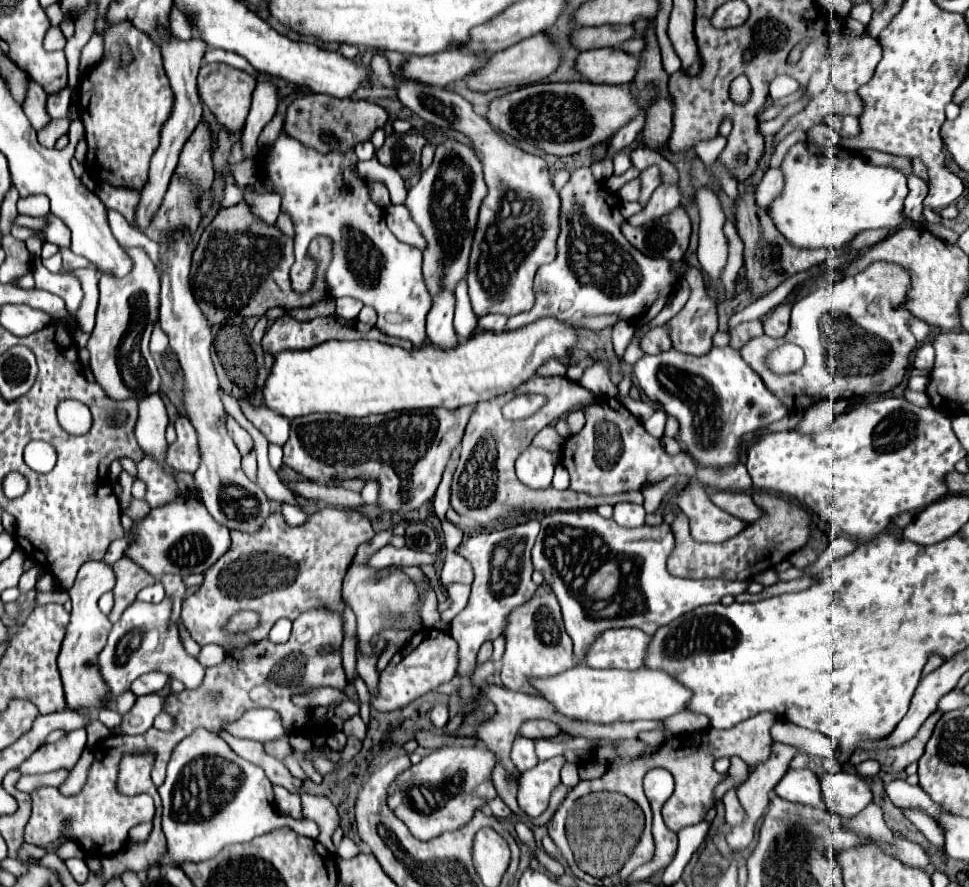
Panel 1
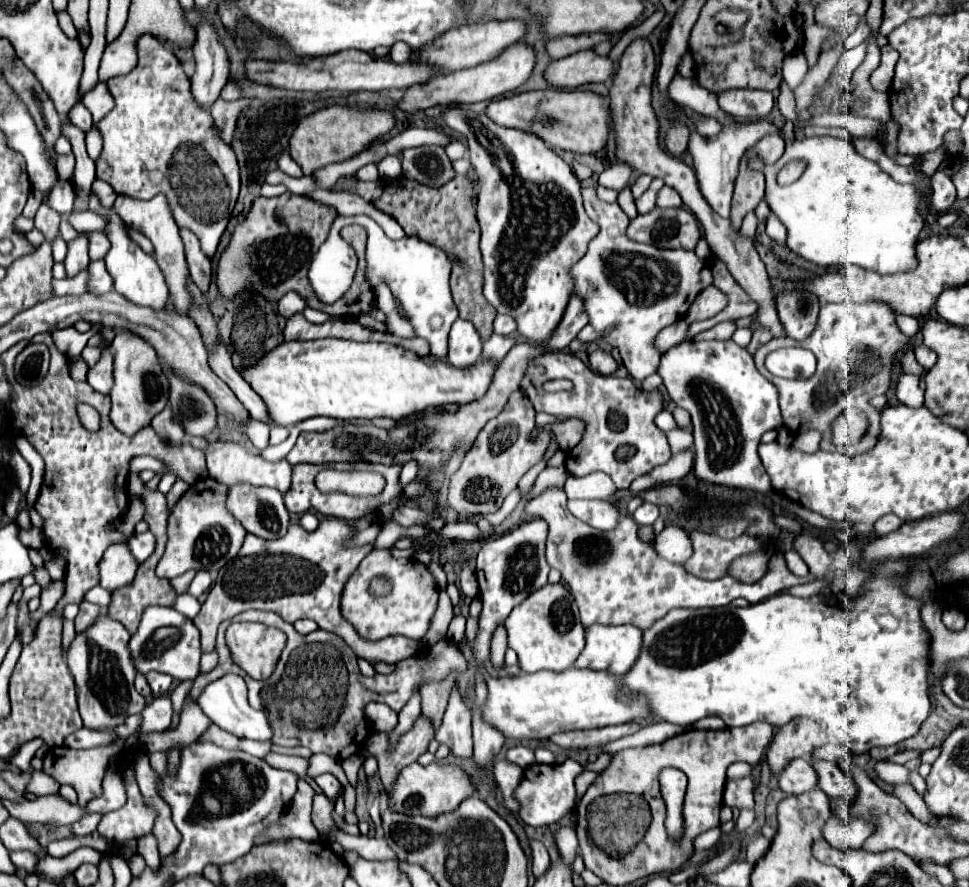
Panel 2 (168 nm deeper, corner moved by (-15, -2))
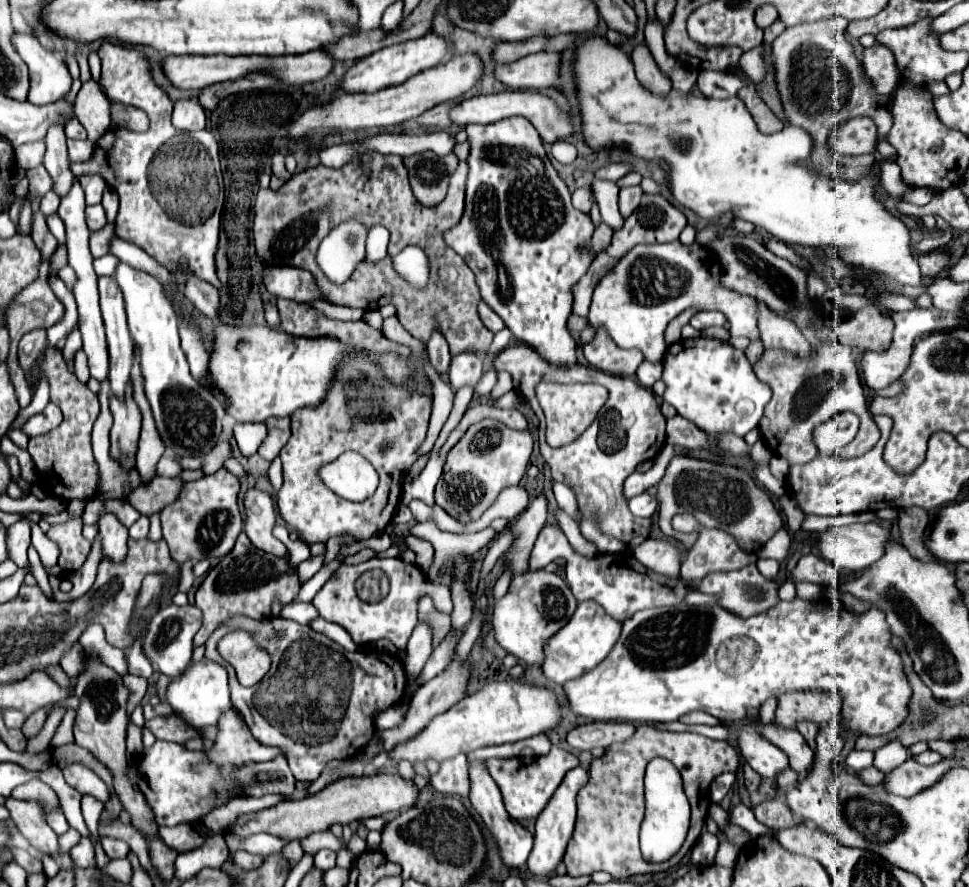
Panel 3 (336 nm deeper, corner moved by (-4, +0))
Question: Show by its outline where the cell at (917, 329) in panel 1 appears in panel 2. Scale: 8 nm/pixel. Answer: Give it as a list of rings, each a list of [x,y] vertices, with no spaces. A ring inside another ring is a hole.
[[[897,315],[897,325],[909,337],[913,337],[919,331],[919,321],[915,317],[909,317],[909,315]]]

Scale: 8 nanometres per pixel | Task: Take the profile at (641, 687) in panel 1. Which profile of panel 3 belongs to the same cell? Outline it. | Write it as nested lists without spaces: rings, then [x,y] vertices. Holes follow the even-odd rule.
[[[508,679],[508,681],[492,681],[486,683],[474,695],[460,699],[446,713],[434,717],[430,725],[414,739],[408,739],[402,745],[396,745],[392,753],[388,753],[394,761],[406,759],[426,761],[426,759],[448,759],[456,753],[470,753],[488,745],[514,743],[520,739],[528,739],[540,733],[548,733],[556,729],[562,721],[562,705],[556,693],[540,683],[528,683],[526,679]]]

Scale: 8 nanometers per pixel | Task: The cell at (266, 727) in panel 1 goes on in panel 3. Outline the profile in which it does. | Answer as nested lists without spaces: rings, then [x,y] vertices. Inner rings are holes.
[[[202,659],[200,663],[192,663],[184,675],[180,675],[178,679],[172,679],[168,687],[168,703],[176,713],[186,717],[194,727],[216,725],[220,719],[220,713],[234,709],[230,701],[226,669],[208,659]]]

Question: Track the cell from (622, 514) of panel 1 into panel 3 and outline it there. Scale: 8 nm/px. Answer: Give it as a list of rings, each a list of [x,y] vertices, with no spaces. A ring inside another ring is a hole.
[[[642,493],[642,495],[636,495],[628,501],[628,507],[632,511],[632,515],[636,517],[652,517],[656,507],[658,507],[658,501],[656,497],[648,495],[648,493]]]

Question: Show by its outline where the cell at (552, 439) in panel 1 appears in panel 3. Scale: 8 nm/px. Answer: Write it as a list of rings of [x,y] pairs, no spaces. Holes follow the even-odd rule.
[[[406,535],[404,541],[406,541],[406,545],[412,551],[416,551],[416,565],[426,573],[428,567],[430,567],[430,563],[432,563],[432,559],[434,559],[434,547],[432,547],[432,543],[424,541],[420,537],[414,537],[414,535]]]

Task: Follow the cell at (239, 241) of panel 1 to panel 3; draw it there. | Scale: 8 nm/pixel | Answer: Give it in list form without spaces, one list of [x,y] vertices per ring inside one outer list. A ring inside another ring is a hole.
[[[372,153],[362,159],[352,159],[340,169],[328,169],[324,165],[318,165],[300,171],[292,175],[292,179],[286,181],[278,191],[258,191],[252,227],[256,255],[262,265],[288,265],[310,271],[318,281],[316,285],[320,287],[324,301],[332,305],[374,311],[390,303],[396,307],[398,321],[412,337],[426,343],[432,329],[440,327],[450,345],[450,353],[484,353],[484,349],[488,349],[488,345],[492,343],[494,333],[490,333],[478,317],[478,303],[482,297],[476,285],[476,277],[468,269],[466,261],[444,241],[444,233],[456,227],[462,219],[467,175],[467,162],[460,161],[450,177],[444,201],[436,207],[424,207],[412,195],[408,171],[402,165],[402,157],[396,155],[386,157]],[[348,217],[360,219],[366,227],[372,227],[374,223],[384,225],[390,231],[388,257],[376,265],[368,265],[366,261],[362,261],[348,283],[328,285],[320,269],[316,269],[316,245],[328,235],[328,229],[332,229],[332,225],[338,225]],[[406,245],[422,247],[432,261],[432,275],[428,287],[422,291],[404,285],[404,281],[400,281],[400,277],[396,277],[392,269],[390,257]]]

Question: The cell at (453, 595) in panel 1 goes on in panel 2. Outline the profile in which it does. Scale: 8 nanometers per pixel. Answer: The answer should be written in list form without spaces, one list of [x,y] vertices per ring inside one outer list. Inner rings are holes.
[[[455,617],[455,619],[451,621],[451,627],[449,627],[447,637],[449,637],[451,641],[459,641],[459,639],[463,637],[463,631],[465,631],[465,617]]]

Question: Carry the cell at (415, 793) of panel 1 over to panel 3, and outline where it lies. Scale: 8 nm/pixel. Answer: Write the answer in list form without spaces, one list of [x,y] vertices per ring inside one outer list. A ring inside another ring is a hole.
[[[376,773],[372,777],[342,777],[338,781],[332,781],[326,785],[320,793],[312,797],[302,797],[298,801],[282,801],[270,809],[262,809],[258,813],[250,813],[240,817],[232,825],[232,833],[238,835],[250,835],[250,833],[272,833],[278,837],[284,837],[288,841],[302,839],[314,831],[324,831],[332,823],[352,823],[362,821],[376,815],[386,815],[392,811],[410,809],[418,801],[418,787],[412,779],[402,779],[400,775],[390,773]]]

